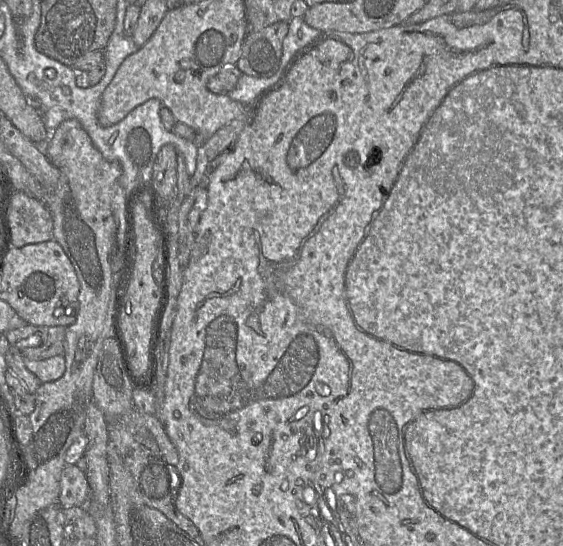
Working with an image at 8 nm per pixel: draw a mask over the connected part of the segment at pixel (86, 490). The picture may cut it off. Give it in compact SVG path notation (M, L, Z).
M67 464L61 473L59 503L63 508L85 507L90 498L90 487L76 464Z

